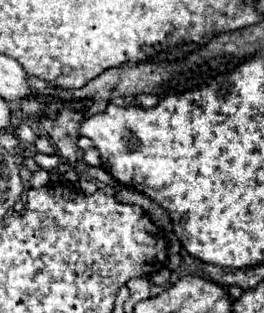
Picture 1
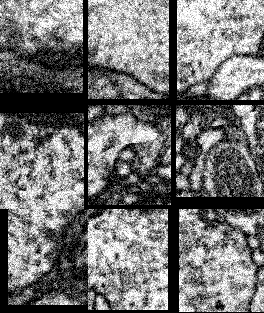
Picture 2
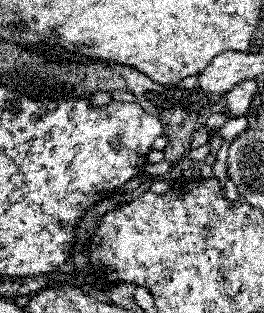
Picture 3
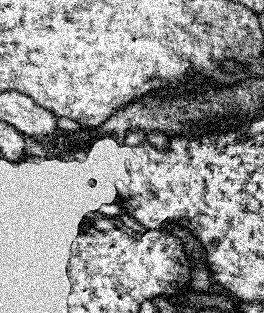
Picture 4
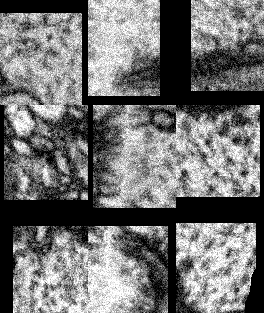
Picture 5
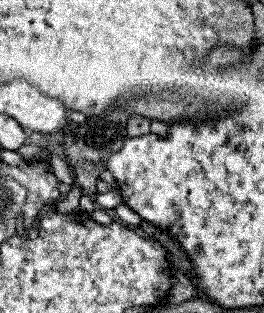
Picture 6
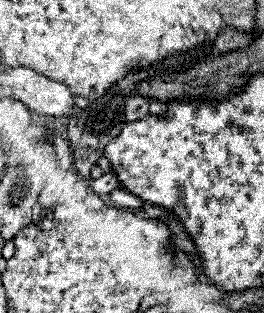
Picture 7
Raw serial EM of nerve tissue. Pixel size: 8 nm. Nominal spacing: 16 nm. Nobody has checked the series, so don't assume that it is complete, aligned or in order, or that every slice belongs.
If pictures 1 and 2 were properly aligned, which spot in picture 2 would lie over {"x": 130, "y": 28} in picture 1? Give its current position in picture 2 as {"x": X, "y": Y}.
{"x": 102, "y": 34}

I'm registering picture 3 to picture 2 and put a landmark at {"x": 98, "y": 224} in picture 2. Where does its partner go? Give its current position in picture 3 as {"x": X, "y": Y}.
{"x": 130, "y": 215}

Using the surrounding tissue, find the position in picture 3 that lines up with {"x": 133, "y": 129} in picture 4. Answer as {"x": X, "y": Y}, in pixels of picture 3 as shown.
{"x": 123, "y": 87}

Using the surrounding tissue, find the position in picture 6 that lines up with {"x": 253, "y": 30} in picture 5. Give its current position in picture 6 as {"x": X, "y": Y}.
{"x": 217, "y": 37}

